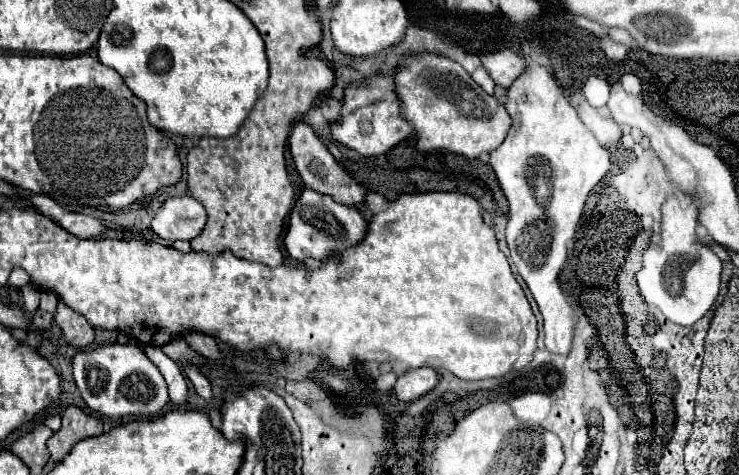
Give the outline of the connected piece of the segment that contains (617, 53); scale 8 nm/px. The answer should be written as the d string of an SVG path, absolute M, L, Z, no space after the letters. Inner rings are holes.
M602 36L602 38L600 38L600 48L604 50L604 54L606 54L610 60L622 60L622 58L626 56L626 46L612 42L608 36Z

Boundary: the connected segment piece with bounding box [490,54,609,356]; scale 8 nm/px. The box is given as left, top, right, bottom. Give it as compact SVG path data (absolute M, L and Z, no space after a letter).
M526 54L522 56L528 62L528 70L508 88L506 102L514 124L504 144L490 152L490 166L510 202L506 240L516 270L528 284L544 318L546 348L566 356L578 318L558 286L558 272L566 262L566 244L576 234L587 196L608 168L604 153L609 152L601 149L604 147L582 124L552 72L534 64Z

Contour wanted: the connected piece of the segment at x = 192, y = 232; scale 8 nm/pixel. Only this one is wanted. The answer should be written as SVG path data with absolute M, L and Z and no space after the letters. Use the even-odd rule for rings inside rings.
M168 198L156 212L150 228L162 240L194 240L206 226L204 206L192 198Z

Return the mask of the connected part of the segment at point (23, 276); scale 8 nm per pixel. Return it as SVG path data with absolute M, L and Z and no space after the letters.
M15 268L10 274L8 284L15 288L21 288L22 286L28 284L29 280L30 278L24 270Z

